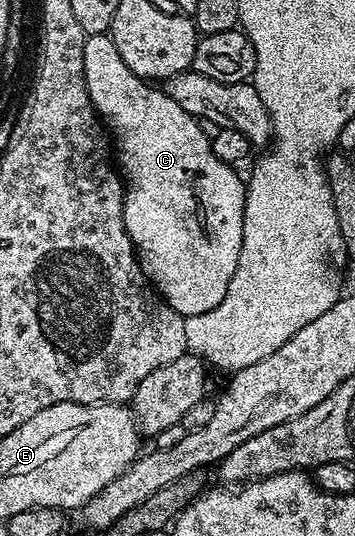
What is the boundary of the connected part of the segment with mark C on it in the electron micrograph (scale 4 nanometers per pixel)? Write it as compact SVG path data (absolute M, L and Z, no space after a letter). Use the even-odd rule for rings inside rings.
M107 34L100 36L86 35L85 45L83 46L83 78L87 82L87 94L93 103L93 109L104 127L107 129L108 135L111 137L112 143L115 145L115 160L119 165L119 171L123 177L125 185L125 201L123 202L123 222L127 234L133 243L133 250L137 254L137 263L141 266L141 272L145 279L149 281L157 290L158 296L162 300L166 300L180 316L198 316L199 314L207 314L207 310L215 310L219 306L219 302L223 302L223 294L227 294L227 286L231 286L231 278L235 274L235 266L239 262L239 254L243 246L243 210L245 209L245 190L246 181L241 180L241 176L236 167L227 162L219 162L219 158L215 158L215 150L210 133L204 132L200 128L198 117L187 114L187 110L183 110L183 106L179 106L179 102L175 102L170 98L168 91L159 89L148 80L141 80L131 70L127 70L127 66L123 62L123 58L119 58L119 50L115 50L115 42Z

